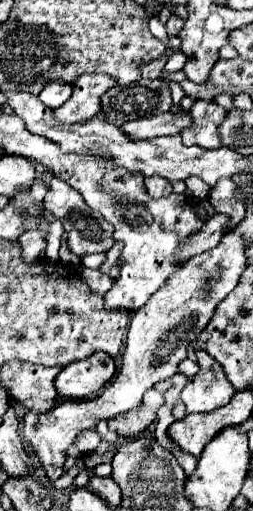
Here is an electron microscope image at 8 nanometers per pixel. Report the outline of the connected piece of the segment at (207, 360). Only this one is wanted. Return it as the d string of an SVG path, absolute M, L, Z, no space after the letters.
M198 350L200 370L192 376L190 384L182 390L182 402L186 404L186 414L192 412L212 412L226 406L236 392L234 386L222 374L222 366L210 358L208 352Z

